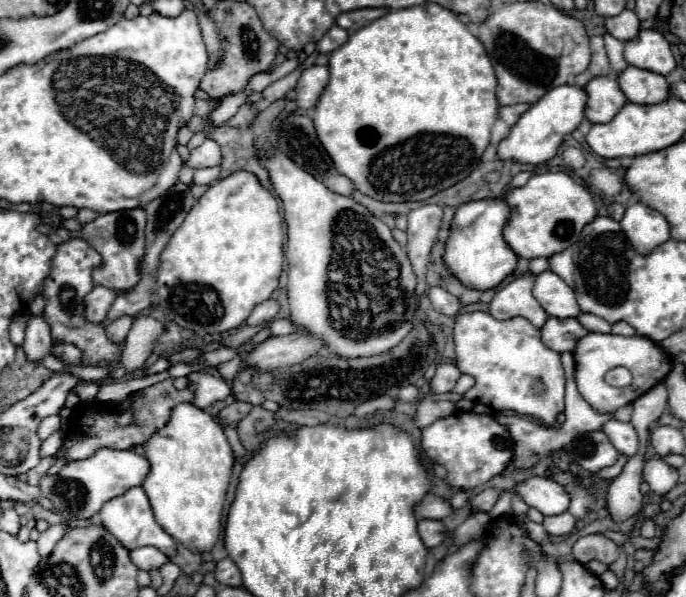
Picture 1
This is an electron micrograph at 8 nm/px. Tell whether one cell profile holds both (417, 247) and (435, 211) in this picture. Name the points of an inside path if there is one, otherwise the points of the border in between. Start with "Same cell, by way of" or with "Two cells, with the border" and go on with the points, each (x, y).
Same cell, by way of (426, 229)

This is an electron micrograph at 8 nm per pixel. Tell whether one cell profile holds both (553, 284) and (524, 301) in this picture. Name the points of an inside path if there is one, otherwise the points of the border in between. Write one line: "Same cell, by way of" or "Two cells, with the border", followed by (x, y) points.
Two cells, with the border (534, 276), (534, 283), (532, 288), (533, 297), (537, 299), (539, 305), (541, 305), (541, 307), (547, 312), (548, 316)

